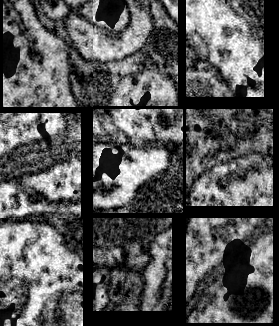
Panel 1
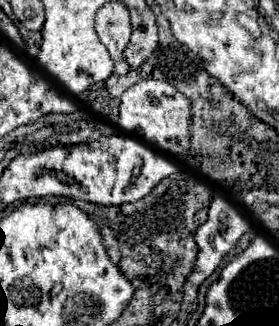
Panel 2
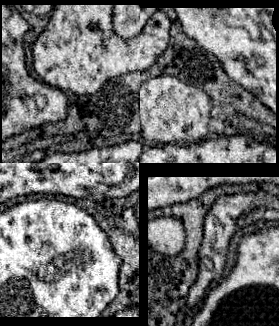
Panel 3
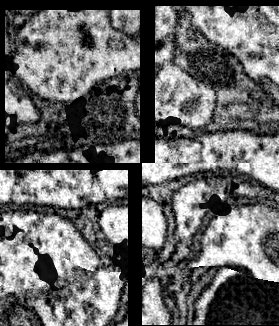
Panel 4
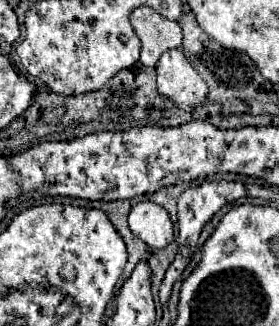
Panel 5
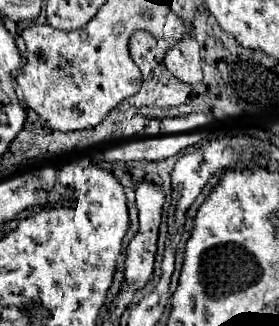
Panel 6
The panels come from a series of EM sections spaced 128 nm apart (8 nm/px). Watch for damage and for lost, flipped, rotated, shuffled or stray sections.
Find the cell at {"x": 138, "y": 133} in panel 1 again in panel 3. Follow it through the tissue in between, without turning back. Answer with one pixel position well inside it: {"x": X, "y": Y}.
{"x": 168, "y": 110}

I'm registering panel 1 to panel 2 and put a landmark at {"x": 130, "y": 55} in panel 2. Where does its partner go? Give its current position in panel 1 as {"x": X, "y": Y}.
{"x": 132, "y": 40}

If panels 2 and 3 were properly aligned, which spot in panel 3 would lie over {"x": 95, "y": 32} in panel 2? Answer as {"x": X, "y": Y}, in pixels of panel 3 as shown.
{"x": 107, "y": 24}

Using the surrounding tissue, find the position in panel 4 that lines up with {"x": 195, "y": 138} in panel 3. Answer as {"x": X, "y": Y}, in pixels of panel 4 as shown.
{"x": 198, "y": 134}

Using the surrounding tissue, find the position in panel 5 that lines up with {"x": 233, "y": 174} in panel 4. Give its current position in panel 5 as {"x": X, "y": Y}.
{"x": 247, "y": 179}

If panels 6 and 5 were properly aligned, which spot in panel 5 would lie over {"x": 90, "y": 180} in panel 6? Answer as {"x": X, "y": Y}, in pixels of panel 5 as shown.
{"x": 92, "y": 218}

